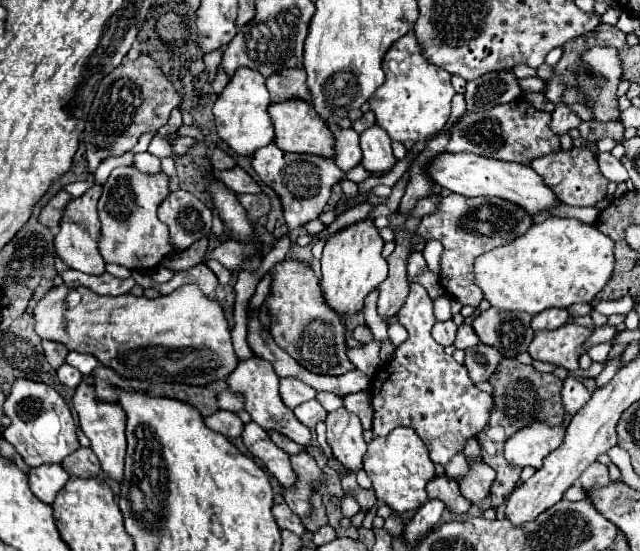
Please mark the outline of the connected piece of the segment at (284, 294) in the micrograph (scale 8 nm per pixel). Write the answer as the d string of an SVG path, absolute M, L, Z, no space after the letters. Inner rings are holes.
M283 260L269 270L269 276L271 288L265 306L271 318L269 332L275 342L287 354L291 354L303 368L315 374L339 376L353 370L353 364L347 358L345 326L331 308L325 308L325 302L321 300L317 288L319 278L315 276L315 272L299 260Z

